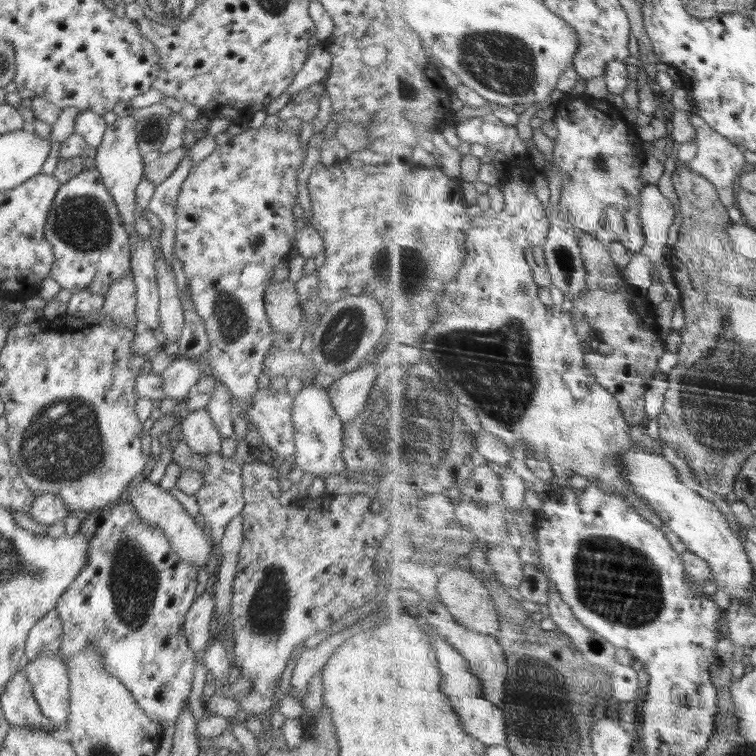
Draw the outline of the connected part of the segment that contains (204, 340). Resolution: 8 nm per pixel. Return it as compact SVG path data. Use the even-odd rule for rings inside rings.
M187 291L181 298L181 305L184 315L184 328L177 340L179 348L179 357L198 359L202 354L207 352L210 341L205 329L202 318L198 316L192 301L190 293Z

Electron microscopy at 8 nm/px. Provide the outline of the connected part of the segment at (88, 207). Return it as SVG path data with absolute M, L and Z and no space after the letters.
M84 168L61 184L48 211L44 238L55 256L49 277L71 293L89 290L104 296L112 282L130 273L128 231L123 227L113 196L96 169Z

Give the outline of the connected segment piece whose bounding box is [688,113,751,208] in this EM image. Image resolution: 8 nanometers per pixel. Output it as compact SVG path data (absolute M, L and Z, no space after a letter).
M692 113L691 121L699 134L699 151L695 159L691 160L688 166L702 174L702 176L708 177L717 186L719 195L728 208L737 206L736 191L740 185L740 176L751 168L746 161L744 151L742 152L742 149L737 144L727 139L721 132L712 128L703 116Z

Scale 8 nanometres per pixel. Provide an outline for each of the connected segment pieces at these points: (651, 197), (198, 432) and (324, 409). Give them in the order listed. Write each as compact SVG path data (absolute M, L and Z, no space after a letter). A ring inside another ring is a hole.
M648 185L643 190L643 227L647 233L647 247L643 253L656 265L662 265L668 249L670 230L676 220L676 208L662 192L658 185Z
M205 408L190 412L182 419L179 430L182 431L180 439L195 454L208 455L221 451L223 438Z
M315 384L299 387L291 404L291 419L295 430L295 464L303 473L314 474L321 478L331 474L348 473L346 464L342 460L344 423L332 408L327 390L316 387Z

